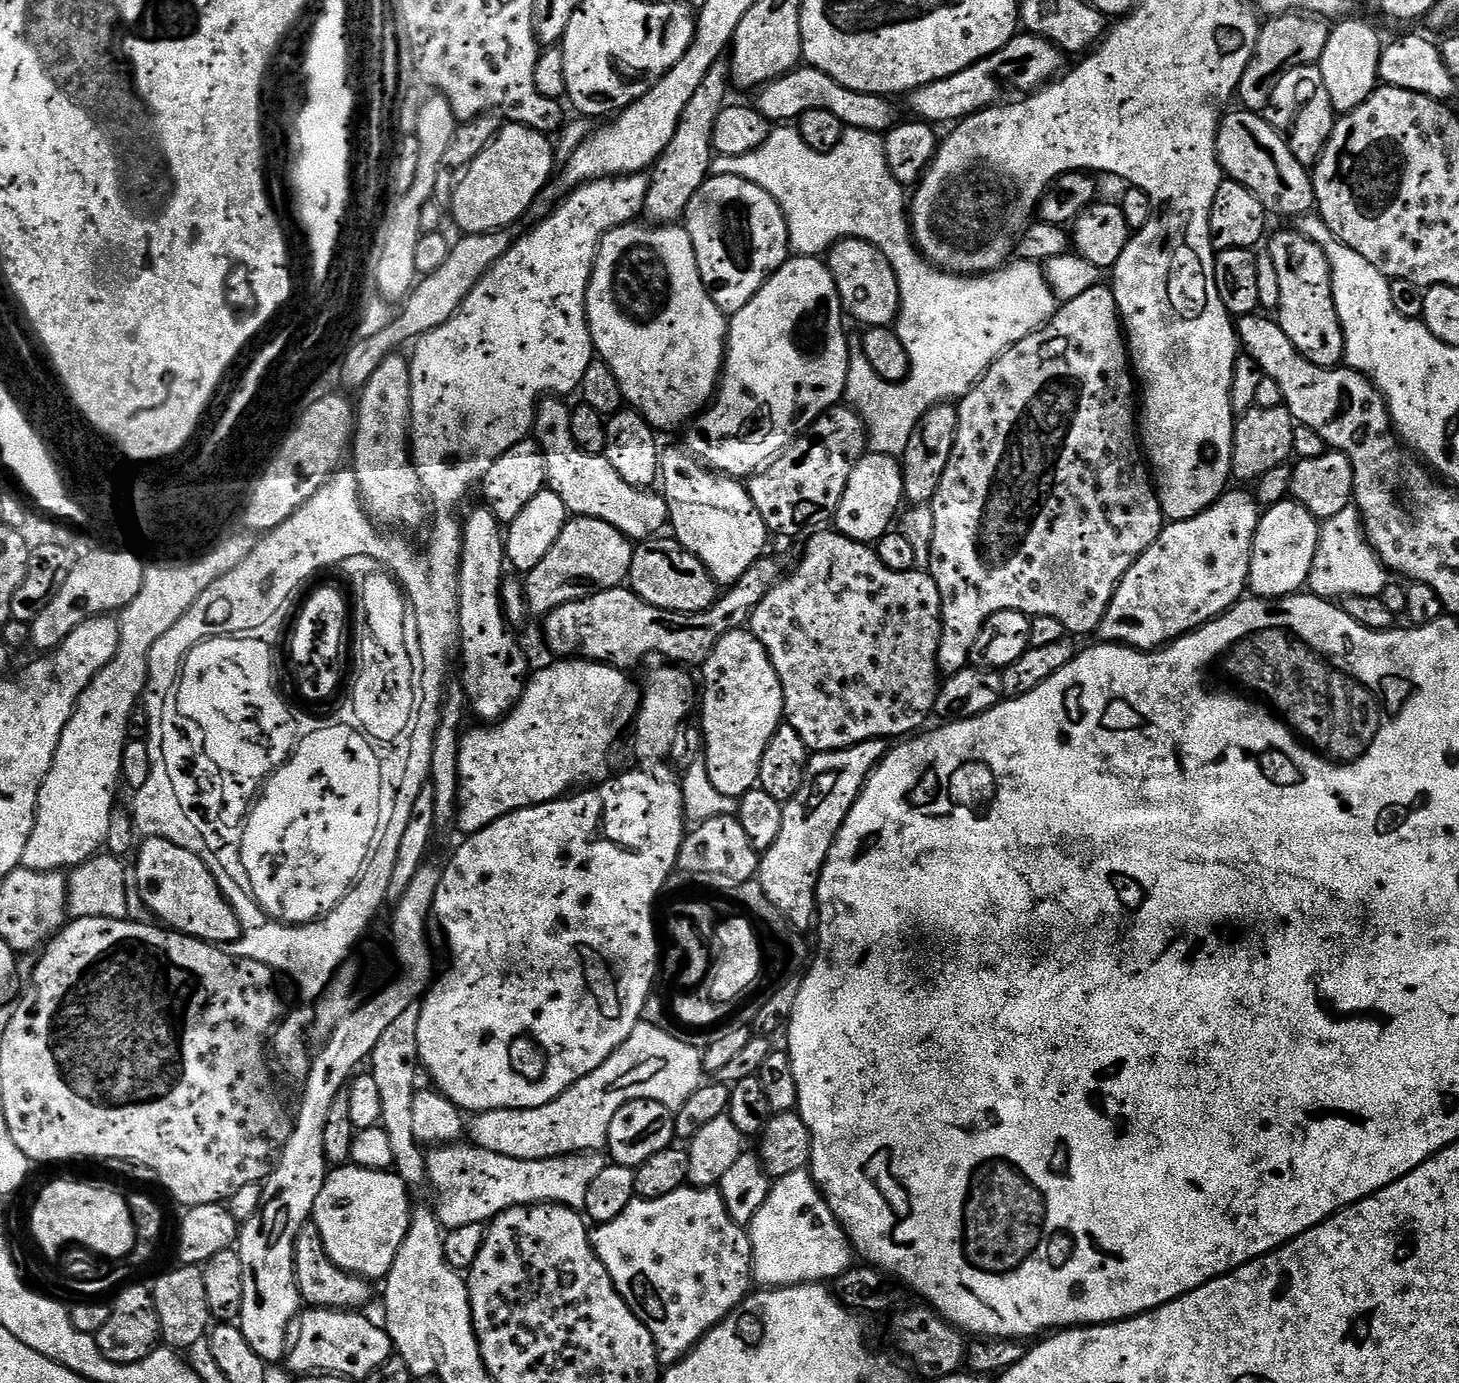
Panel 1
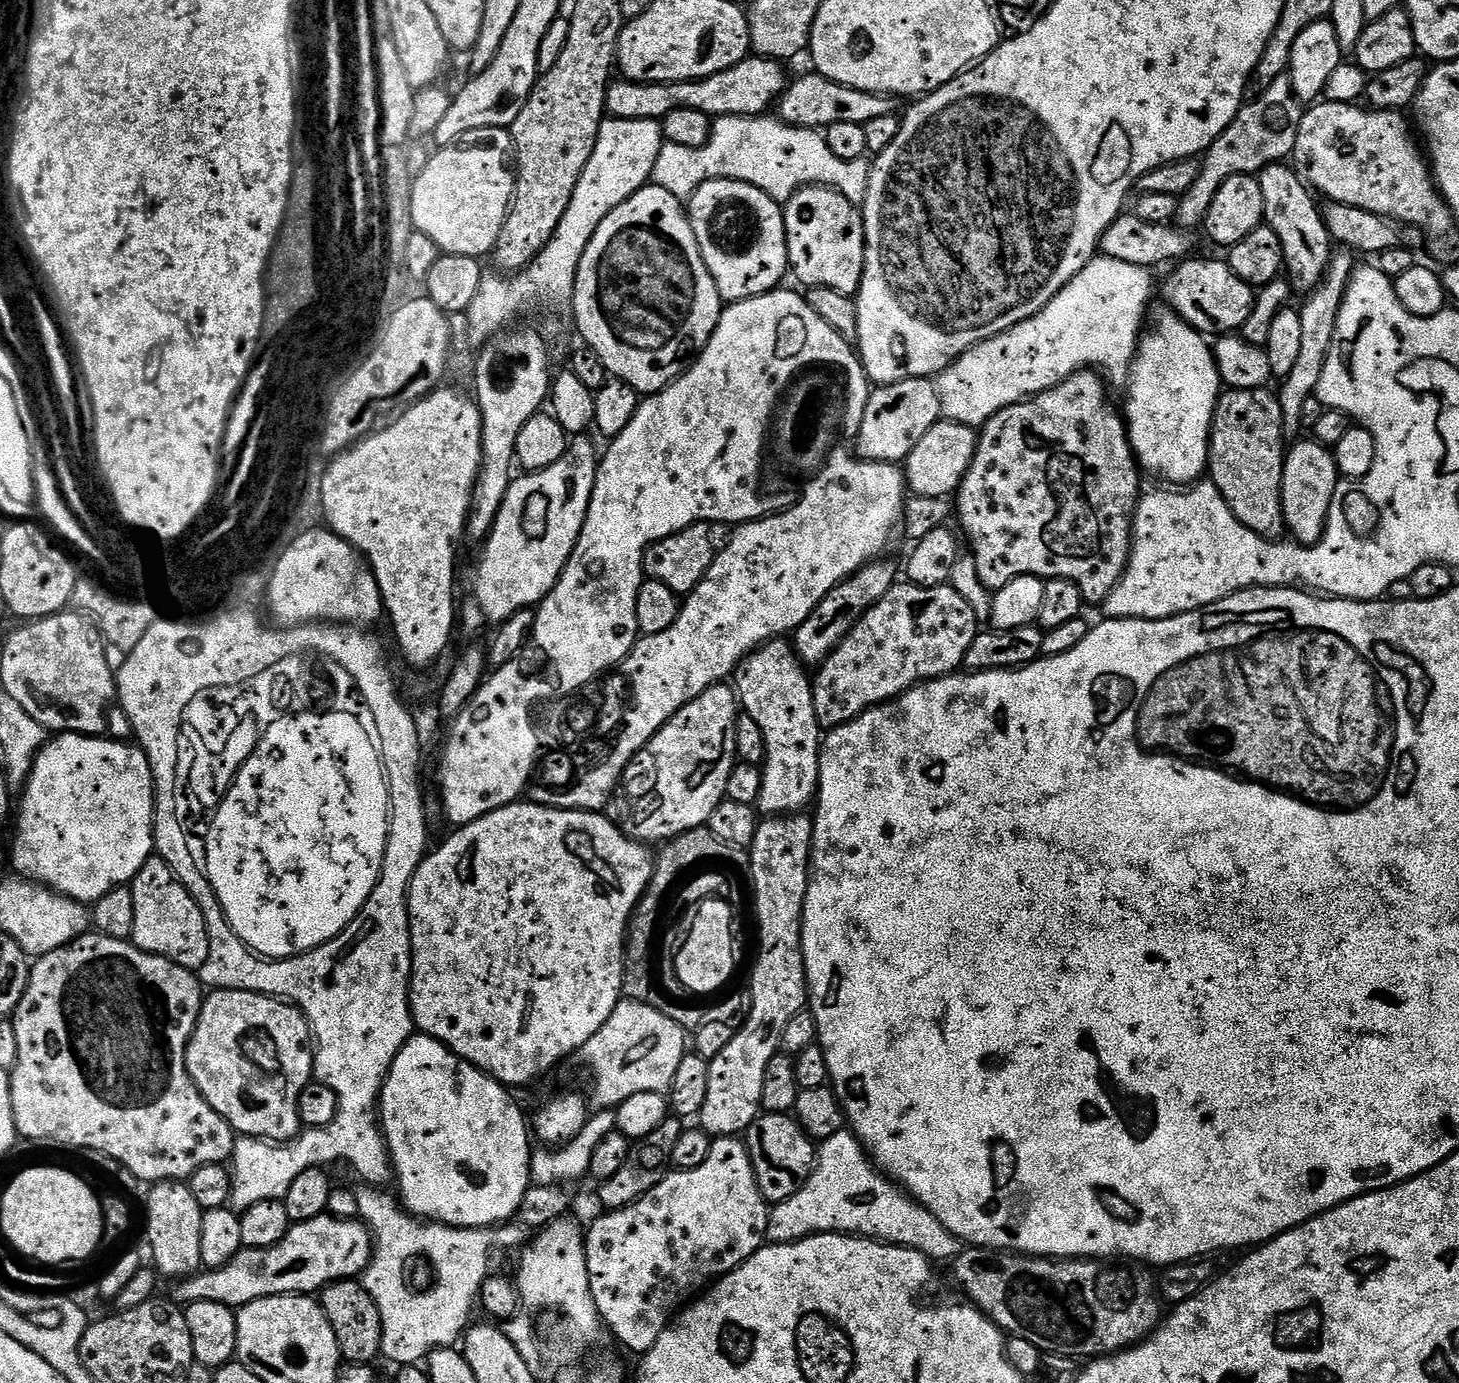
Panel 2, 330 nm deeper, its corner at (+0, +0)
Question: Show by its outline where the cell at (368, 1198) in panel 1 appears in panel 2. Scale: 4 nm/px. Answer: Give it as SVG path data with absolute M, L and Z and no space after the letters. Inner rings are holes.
M322 1215L310 1222L292 1224L288 1233L269 1248L244 1248L226 1266L201 1270L194 1276L171 1285L171 1299L181 1306L199 1300L222 1302L227 1308L239 1310L245 1304L267 1296L316 1294L333 1280L359 1277L372 1260L374 1237L367 1224L359 1219L339 1220Z

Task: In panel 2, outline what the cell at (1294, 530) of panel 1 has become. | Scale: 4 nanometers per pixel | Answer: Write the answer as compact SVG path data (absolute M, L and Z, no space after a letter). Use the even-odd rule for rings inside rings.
M1301 439L1287 449L1282 474L1282 510L1284 511L1284 527L1295 543L1311 546L1316 544L1328 525L1330 502L1334 498L1334 490L1342 477L1336 469L1336 457L1333 449L1317 444L1315 439Z

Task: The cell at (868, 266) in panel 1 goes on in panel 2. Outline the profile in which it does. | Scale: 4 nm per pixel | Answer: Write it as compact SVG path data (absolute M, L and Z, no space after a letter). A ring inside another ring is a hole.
M805 186L798 189L792 197L783 205L784 225L786 226L786 242L788 243L788 263L790 265L791 275L796 275L798 279L808 288L829 288L838 294L846 294L855 297L856 291L860 289L862 278L862 270L864 269L864 237L866 229L864 226L864 218L861 209L857 205L851 204L840 192L835 192L833 188L825 188L823 186Z

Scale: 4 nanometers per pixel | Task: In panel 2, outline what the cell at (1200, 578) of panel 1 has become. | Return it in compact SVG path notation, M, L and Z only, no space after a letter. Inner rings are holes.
M1348 250L1333 251L1324 278L1313 292L1303 297L1304 305L1299 305L1298 311L1302 318L1302 343L1298 359L1290 374L1286 374L1280 381L1278 395L1282 406L1282 418L1284 419L1284 431L1289 437L1301 435L1302 406L1306 398L1314 395L1318 382L1322 378L1322 370L1326 366L1326 358L1330 354L1330 346L1334 342L1334 330L1338 326L1338 314L1342 310L1344 295L1348 289L1348 283L1352 280L1354 263L1353 253Z

